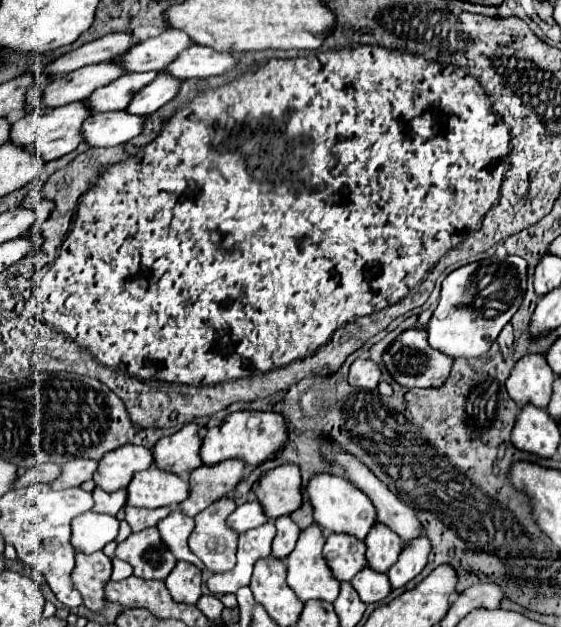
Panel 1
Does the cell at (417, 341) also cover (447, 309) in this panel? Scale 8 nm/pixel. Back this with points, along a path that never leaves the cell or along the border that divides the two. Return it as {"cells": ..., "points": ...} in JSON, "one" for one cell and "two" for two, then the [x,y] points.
{"cells":"two","points":[[428,330],[429,345],[431,345],[433,349],[438,349],[440,352],[446,353],[449,357],[454,357],[454,360]]}

